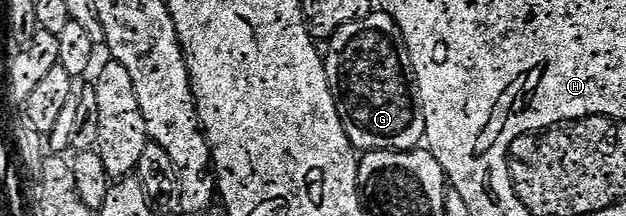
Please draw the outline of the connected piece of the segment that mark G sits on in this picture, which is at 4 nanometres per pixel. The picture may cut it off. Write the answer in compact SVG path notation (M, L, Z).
M361 20L350 21L347 25L341 25L336 32L334 32L333 37L329 38L328 45L330 45L330 50L327 48L324 53L324 60L326 62L326 74L328 75L328 83L332 87L332 95L336 99L336 103L338 104L338 114L340 115L340 119L344 123L344 131L348 135L348 139L352 144L354 144L355 150L361 151L363 154L372 153L375 151L409 151L412 149L419 148L423 144L424 138L426 136L426 124L424 123L424 115L422 114L421 107L418 106L418 95L416 92L416 86L414 83L414 71L410 68L410 58L406 56L406 47L402 44L401 40L393 32L385 33L382 29L373 29L372 26L366 25L370 23L363 23Z

